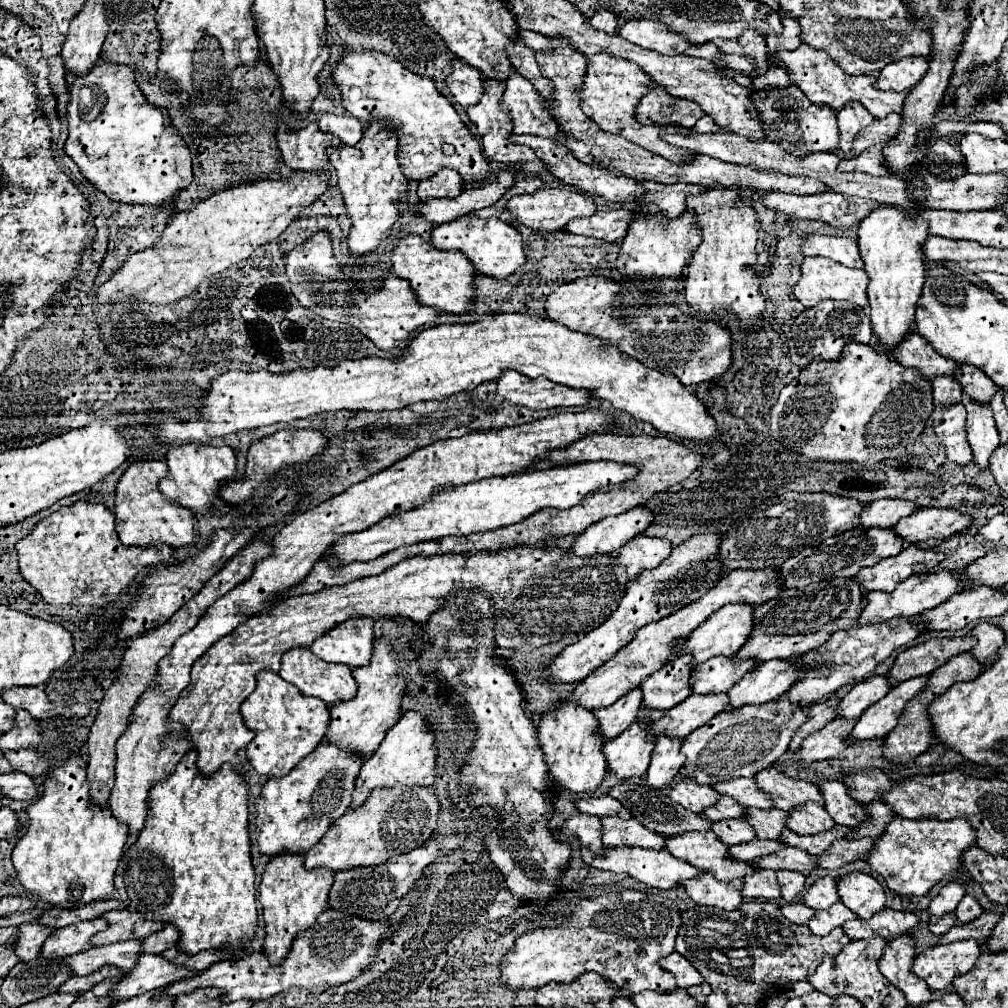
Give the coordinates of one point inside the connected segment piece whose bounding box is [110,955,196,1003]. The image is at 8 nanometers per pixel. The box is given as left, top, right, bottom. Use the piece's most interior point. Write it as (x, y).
(151, 972)

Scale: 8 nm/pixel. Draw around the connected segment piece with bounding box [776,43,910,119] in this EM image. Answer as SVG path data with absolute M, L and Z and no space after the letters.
M802 43L796 51L778 51L776 57L790 73L792 83L798 85L812 103L824 103L834 111L842 111L848 101L858 101L874 115L874 119L886 119L890 113L904 111L904 99L908 97L910 89L900 93L884 93L876 89L876 79L872 75L848 75L824 51L812 49L806 43Z

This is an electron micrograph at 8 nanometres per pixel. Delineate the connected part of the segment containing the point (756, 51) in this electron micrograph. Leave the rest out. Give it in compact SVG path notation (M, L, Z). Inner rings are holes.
M744 31L740 35L740 39L732 39L732 41L722 41L720 49L724 53L736 53L736 55L746 55L750 59L754 59L756 63L756 71L752 75L748 75L752 81L758 77L764 77L768 73L768 65L766 65L766 39L754 31Z

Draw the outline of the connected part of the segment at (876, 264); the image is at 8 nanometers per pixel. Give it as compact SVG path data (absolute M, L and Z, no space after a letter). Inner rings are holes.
M896 207L874 209L858 229L858 247L868 273L868 301L876 349L892 355L894 349L914 331L916 303L924 287L924 255L920 245L926 241L926 223L914 223Z

